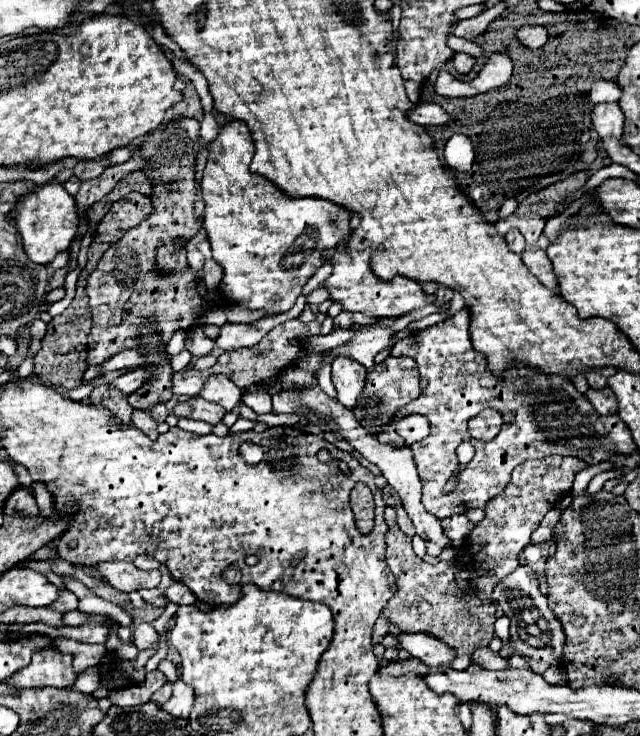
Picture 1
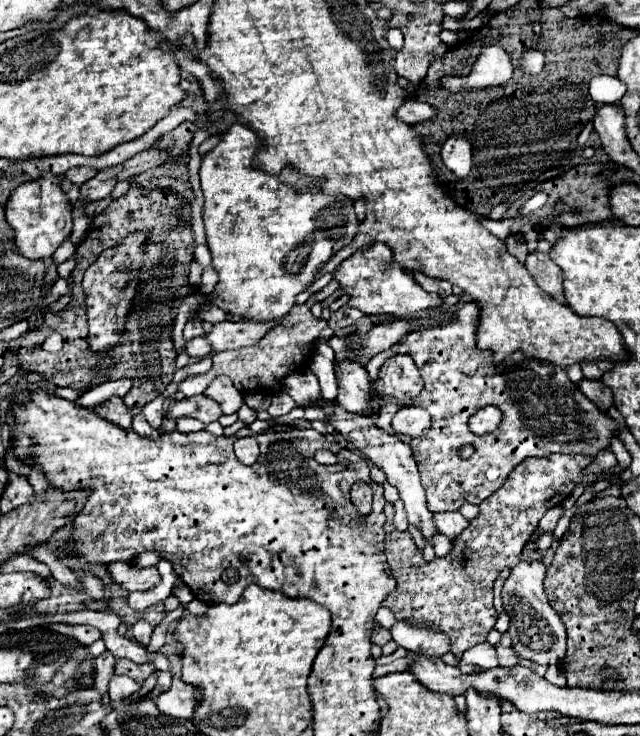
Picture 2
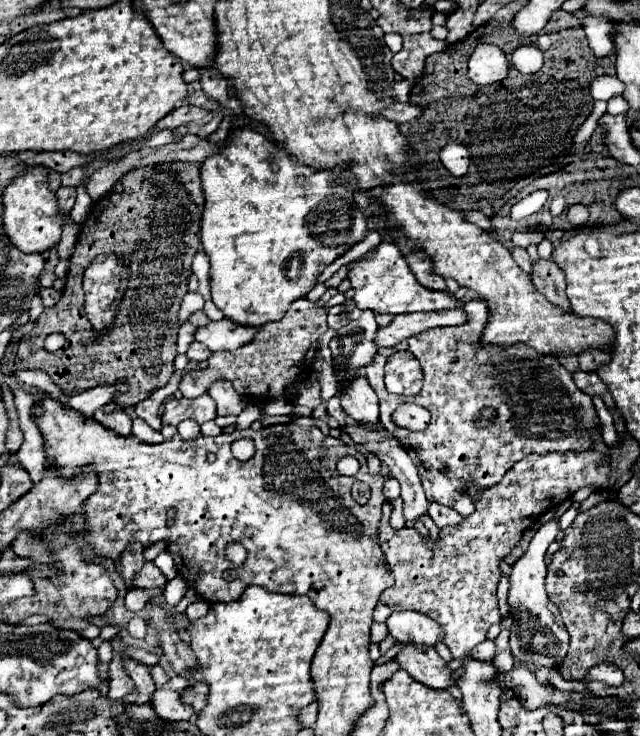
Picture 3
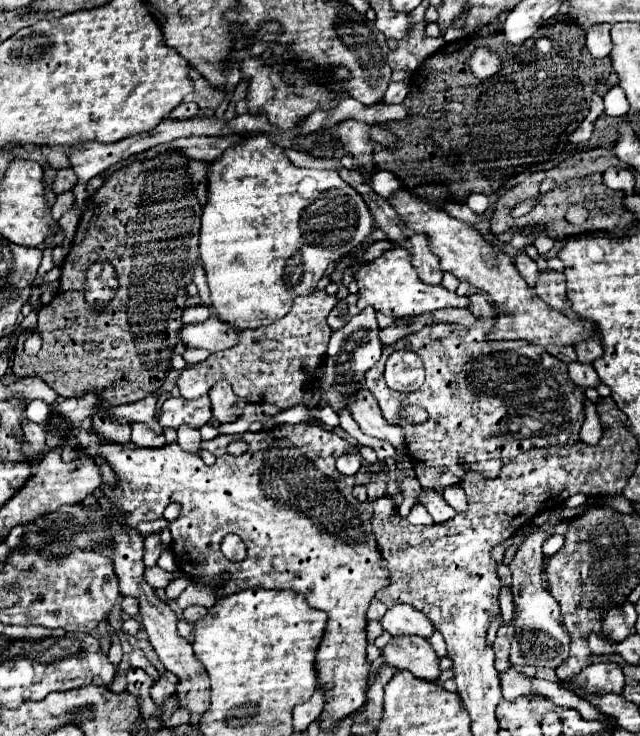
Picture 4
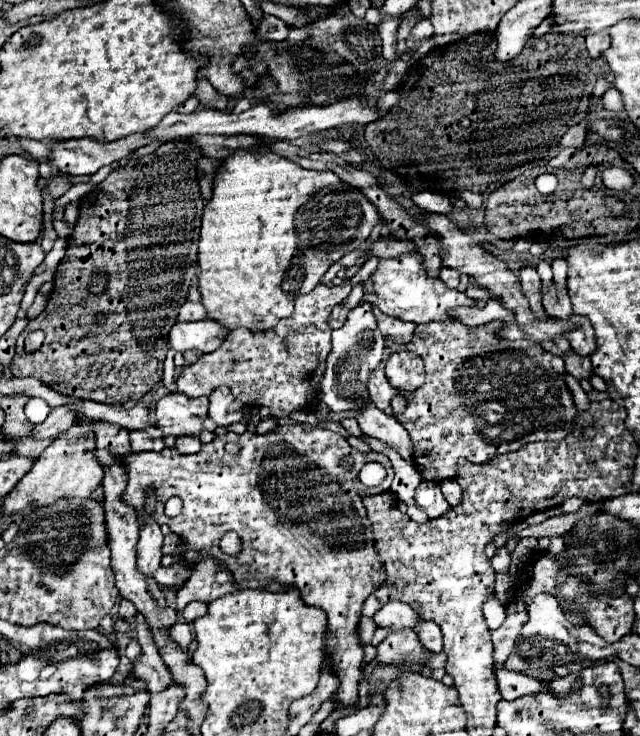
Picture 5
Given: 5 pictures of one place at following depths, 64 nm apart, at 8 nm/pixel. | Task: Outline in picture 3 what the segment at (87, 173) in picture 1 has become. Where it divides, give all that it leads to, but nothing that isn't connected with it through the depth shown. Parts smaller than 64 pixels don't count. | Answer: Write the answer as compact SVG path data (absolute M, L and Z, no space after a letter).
M72 168L66 174L62 174L62 186L78 186L84 178L86 174L82 172L82 168Z

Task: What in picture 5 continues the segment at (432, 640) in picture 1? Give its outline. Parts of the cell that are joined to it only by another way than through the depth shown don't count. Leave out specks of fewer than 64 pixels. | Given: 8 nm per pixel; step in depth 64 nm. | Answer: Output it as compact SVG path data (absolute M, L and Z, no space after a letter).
M388 602L374 616L374 622L380 628L386 628L392 632L404 630L404 628L416 628L416 624L420 620L422 618L414 612L414 608L410 604L404 604L404 602Z

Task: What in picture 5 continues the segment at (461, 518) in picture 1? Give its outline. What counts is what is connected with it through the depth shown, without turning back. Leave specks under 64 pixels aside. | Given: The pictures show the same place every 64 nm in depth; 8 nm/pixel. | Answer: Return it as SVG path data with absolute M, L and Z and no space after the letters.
M420 484L416 488L416 504L420 508L424 508L424 512L430 516L430 518L440 518L444 514L450 512L450 504L444 500L440 488L436 488L436 484Z

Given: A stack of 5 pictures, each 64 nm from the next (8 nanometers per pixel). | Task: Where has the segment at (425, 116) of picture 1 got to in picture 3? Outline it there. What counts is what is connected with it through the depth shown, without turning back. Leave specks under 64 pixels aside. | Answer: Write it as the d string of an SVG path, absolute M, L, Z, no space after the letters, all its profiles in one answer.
M406 102L406 104L392 104L386 112L384 112L384 116L388 118L388 120L394 120L394 122L410 122L410 120L414 120L414 118L418 118L418 116L422 116L422 108L420 106L416 106L416 104L410 104L410 102Z

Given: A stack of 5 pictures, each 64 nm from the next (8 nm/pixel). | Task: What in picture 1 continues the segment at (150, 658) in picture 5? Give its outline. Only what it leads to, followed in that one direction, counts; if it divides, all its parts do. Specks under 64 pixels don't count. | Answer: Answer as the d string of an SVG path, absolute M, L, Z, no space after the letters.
M178 680L174 684L174 694L172 698L162 706L168 714L172 716L178 716L178 718L188 718L188 712L192 710L192 704L194 704L194 692L192 692L192 686L184 684L182 680Z

